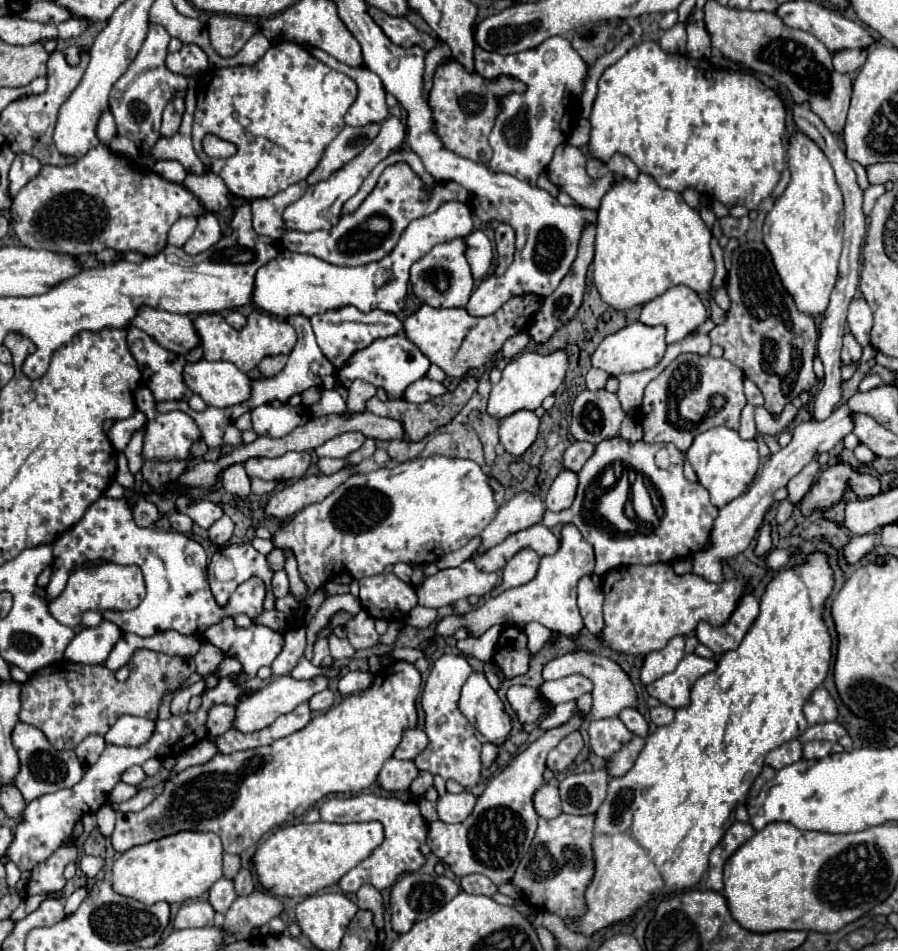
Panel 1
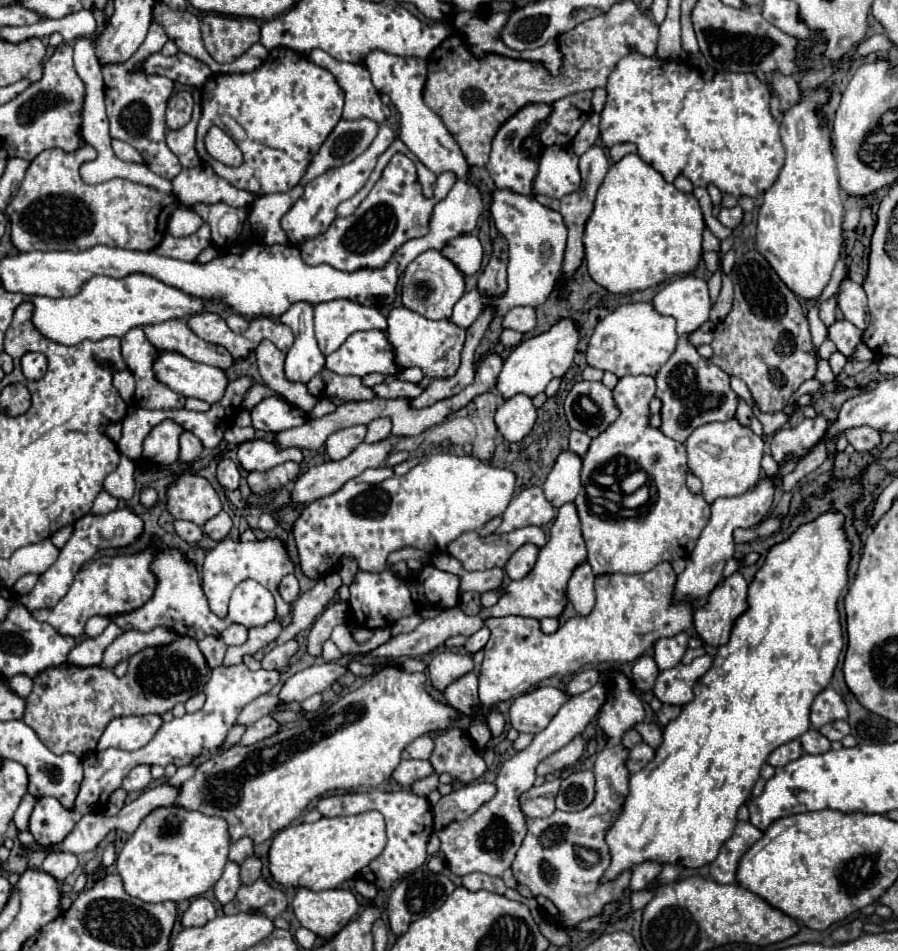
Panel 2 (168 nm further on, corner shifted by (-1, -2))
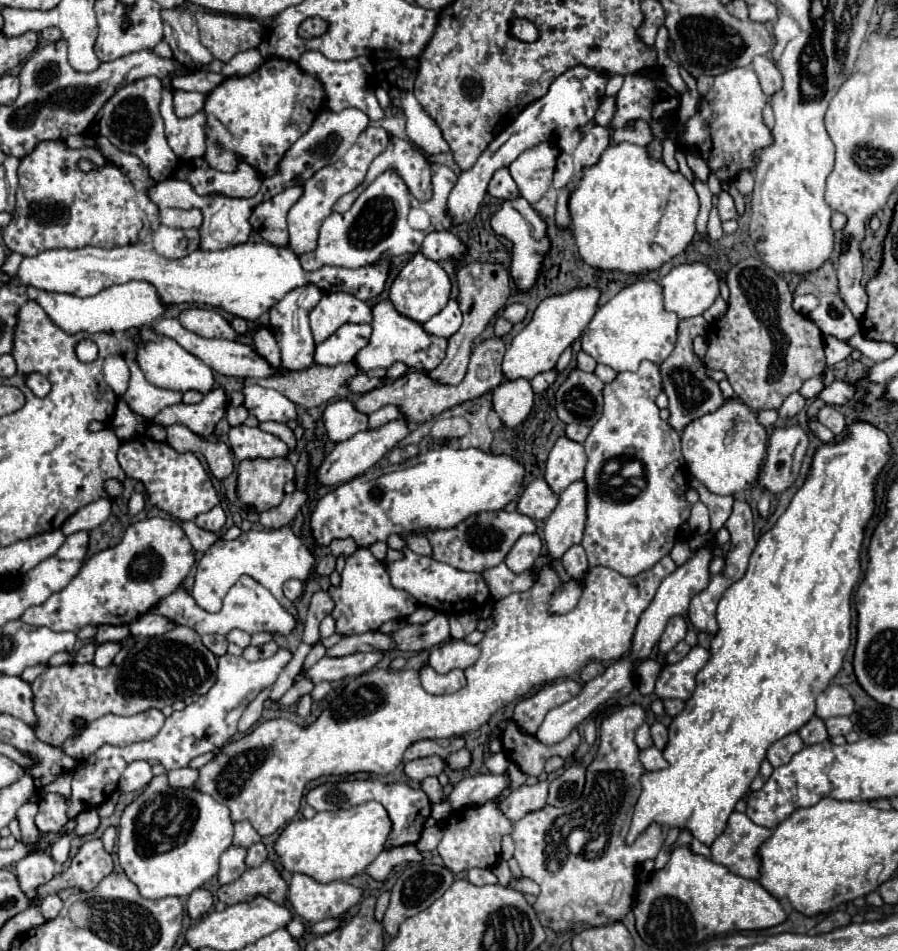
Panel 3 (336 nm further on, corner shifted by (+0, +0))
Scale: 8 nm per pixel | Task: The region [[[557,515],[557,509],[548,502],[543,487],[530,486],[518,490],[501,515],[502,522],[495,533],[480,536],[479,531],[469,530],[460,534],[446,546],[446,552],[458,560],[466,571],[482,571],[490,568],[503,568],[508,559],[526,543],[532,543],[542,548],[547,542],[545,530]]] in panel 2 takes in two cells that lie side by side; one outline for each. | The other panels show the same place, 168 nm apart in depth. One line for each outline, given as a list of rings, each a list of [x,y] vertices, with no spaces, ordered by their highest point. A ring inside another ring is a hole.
[[[530,486],[518,490],[501,515],[502,522],[495,533],[506,533],[524,526],[550,526],[557,509],[548,502],[543,487]]]
[[[524,526],[524,528],[515,528],[511,532],[492,533],[488,536],[480,536],[479,531],[469,530],[460,534],[456,540],[452,540],[446,546],[446,552],[458,560],[462,568],[466,571],[482,571],[490,568],[503,568],[508,559],[526,543],[532,543],[538,548],[542,548],[547,542],[548,534],[543,527]]]

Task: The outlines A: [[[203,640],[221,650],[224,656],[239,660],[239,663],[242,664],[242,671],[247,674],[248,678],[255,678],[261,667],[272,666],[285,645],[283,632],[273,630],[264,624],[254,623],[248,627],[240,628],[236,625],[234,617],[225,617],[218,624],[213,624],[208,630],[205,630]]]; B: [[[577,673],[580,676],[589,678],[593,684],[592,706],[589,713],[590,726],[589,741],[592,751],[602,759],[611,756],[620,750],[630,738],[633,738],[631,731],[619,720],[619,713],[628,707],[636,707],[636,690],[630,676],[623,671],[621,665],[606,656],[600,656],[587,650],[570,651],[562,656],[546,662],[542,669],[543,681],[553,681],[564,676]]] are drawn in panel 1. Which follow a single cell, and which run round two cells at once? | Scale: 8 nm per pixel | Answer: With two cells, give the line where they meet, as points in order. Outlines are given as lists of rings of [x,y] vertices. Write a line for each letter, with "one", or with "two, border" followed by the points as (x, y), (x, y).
A: one
B: two, border (617, 717), (603, 717), (590, 718)

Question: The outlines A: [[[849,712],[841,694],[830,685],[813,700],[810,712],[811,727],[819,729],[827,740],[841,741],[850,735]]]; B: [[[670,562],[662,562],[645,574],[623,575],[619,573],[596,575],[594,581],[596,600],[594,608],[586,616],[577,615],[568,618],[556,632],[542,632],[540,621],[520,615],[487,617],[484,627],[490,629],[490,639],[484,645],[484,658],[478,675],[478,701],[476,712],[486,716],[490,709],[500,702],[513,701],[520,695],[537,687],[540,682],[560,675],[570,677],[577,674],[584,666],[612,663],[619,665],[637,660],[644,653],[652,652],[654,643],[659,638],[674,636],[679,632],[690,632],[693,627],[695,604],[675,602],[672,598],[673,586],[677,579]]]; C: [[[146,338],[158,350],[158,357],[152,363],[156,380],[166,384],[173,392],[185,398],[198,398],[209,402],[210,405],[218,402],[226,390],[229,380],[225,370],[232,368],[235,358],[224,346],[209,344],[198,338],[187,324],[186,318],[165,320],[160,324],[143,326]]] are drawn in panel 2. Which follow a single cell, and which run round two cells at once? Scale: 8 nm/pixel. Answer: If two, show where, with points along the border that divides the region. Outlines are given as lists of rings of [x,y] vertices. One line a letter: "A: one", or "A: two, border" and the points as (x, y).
A: two, border (846, 720), (830, 720), (819, 729)
B: one
C: two, border (159, 351), (177, 351), (189, 359), (215, 365), (224, 371)

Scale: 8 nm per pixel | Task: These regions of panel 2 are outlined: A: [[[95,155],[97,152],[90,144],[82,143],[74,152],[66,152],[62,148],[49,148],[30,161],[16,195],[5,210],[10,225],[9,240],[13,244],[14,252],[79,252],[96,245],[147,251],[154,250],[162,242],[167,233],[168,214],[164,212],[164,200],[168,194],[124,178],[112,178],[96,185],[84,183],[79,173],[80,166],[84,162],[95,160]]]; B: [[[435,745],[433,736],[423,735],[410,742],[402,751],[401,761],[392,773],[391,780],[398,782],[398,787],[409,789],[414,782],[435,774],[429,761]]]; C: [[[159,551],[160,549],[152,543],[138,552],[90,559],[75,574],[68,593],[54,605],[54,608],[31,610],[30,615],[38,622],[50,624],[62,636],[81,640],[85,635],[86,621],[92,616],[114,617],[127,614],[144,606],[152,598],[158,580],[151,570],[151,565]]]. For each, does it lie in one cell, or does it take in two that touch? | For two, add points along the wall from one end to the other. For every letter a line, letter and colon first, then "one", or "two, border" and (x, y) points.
A: one
B: two, border (401, 759), (415, 758), (428, 759)
C: one

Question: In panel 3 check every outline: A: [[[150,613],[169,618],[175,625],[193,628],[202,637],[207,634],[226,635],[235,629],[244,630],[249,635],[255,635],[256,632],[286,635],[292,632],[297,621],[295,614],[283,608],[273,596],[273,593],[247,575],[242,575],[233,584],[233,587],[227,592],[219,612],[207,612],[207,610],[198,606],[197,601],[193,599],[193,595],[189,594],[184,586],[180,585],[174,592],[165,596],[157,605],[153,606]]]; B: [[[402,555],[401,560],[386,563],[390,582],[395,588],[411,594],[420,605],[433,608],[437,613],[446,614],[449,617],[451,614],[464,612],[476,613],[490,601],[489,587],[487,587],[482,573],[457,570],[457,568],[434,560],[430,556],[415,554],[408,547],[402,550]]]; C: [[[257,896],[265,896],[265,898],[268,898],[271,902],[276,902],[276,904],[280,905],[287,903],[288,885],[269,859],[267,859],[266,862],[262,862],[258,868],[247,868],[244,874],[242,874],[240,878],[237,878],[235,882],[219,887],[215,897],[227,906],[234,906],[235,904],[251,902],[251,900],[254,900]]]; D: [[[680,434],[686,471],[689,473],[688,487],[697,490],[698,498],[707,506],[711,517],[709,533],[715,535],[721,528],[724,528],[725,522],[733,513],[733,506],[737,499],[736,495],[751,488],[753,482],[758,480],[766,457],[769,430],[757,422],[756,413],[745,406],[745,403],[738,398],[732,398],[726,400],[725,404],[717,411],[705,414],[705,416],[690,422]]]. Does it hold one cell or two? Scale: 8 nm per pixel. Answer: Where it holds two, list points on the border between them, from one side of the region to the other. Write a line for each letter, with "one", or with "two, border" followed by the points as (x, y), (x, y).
A: one
B: one
C: one
D: two, border (689, 476), (691, 475), (696, 478), (713, 493), (733, 494), (735, 496)

